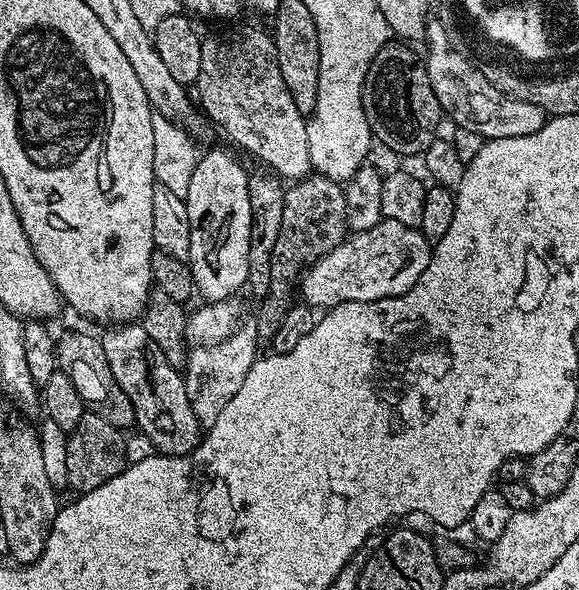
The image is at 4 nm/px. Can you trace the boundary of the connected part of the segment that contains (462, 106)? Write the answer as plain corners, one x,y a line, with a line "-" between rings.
429,24
426,29
426,42
428,41
428,57
426,53
426,64
428,67
428,78
430,79
430,87
434,87
434,95
438,95
438,103
440,104
441,110
445,114
448,113
450,116
452,116
452,119
450,119
451,124
453,126
459,127
461,130
469,129
472,133
481,133
481,138
484,139
510,139
511,137
517,137
518,135
534,135
534,131
538,131
541,129
545,123
546,120
546,114
542,107
538,107
531,101
523,101
522,99
518,99
514,96
508,96
504,93
500,93
498,90
494,88
494,86
491,85
487,81
486,78
484,78
483,72
478,68
475,69
474,66
471,65
470,62
467,61
466,58
463,57
462,54
459,53
458,50
455,49
454,46
451,45
450,42
448,42
448,37
446,34
443,33
442,30
439,29
438,26

